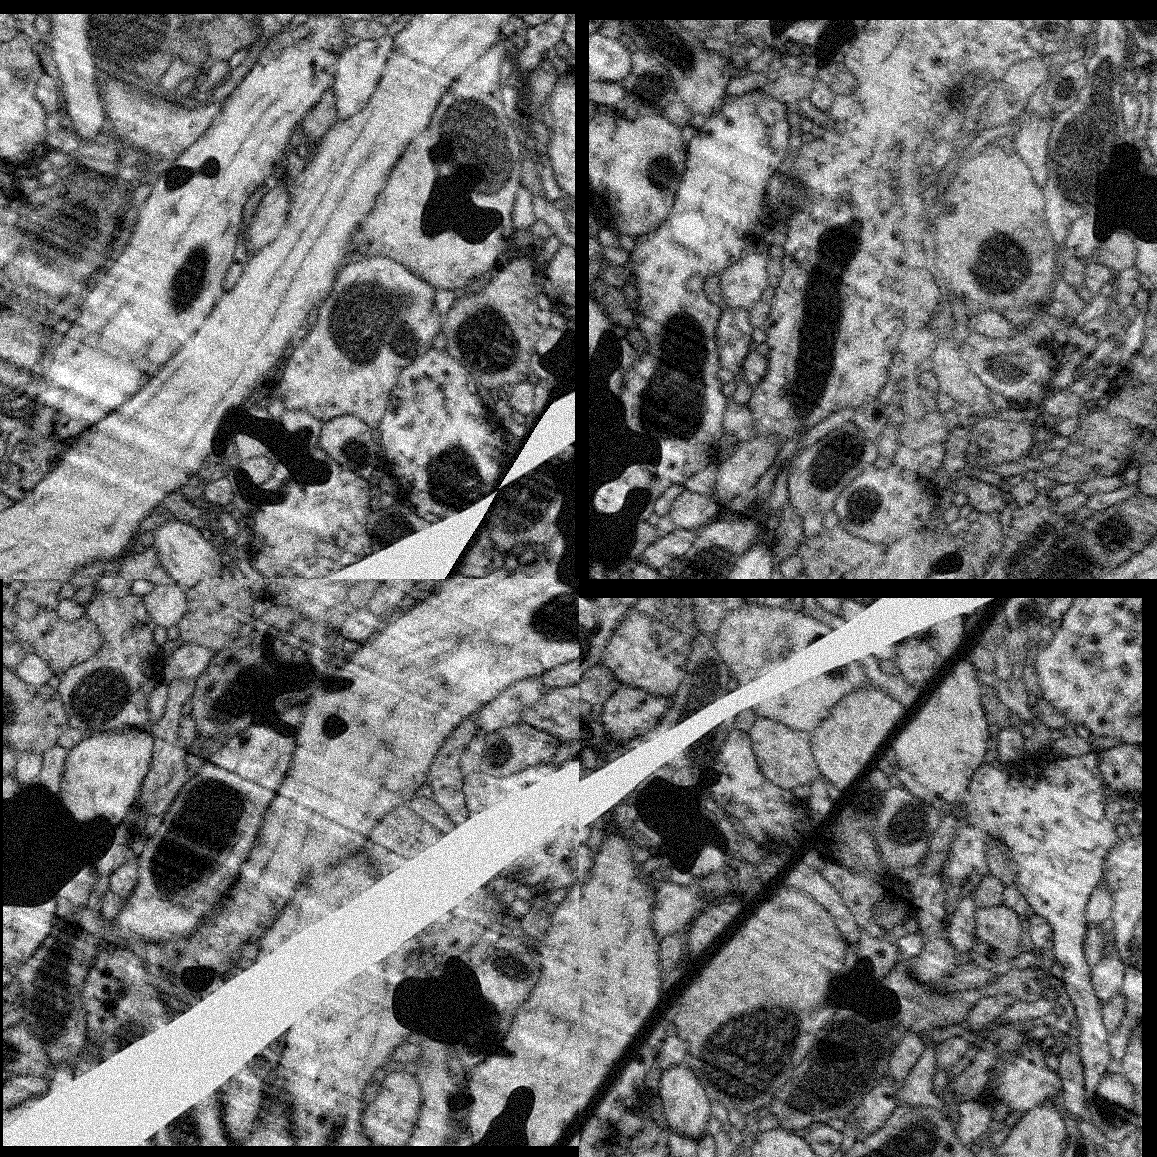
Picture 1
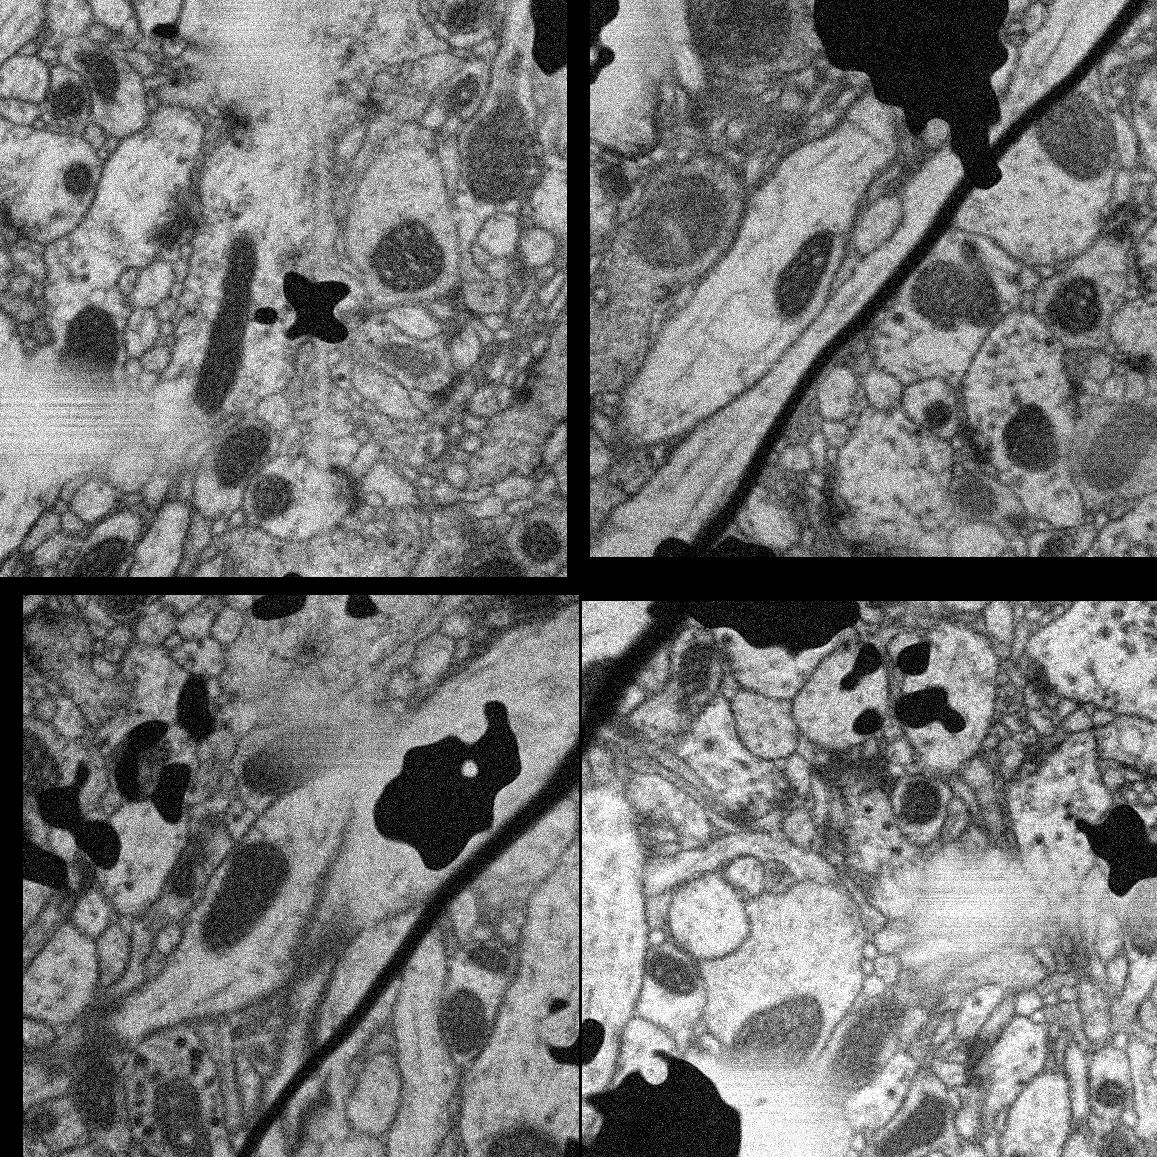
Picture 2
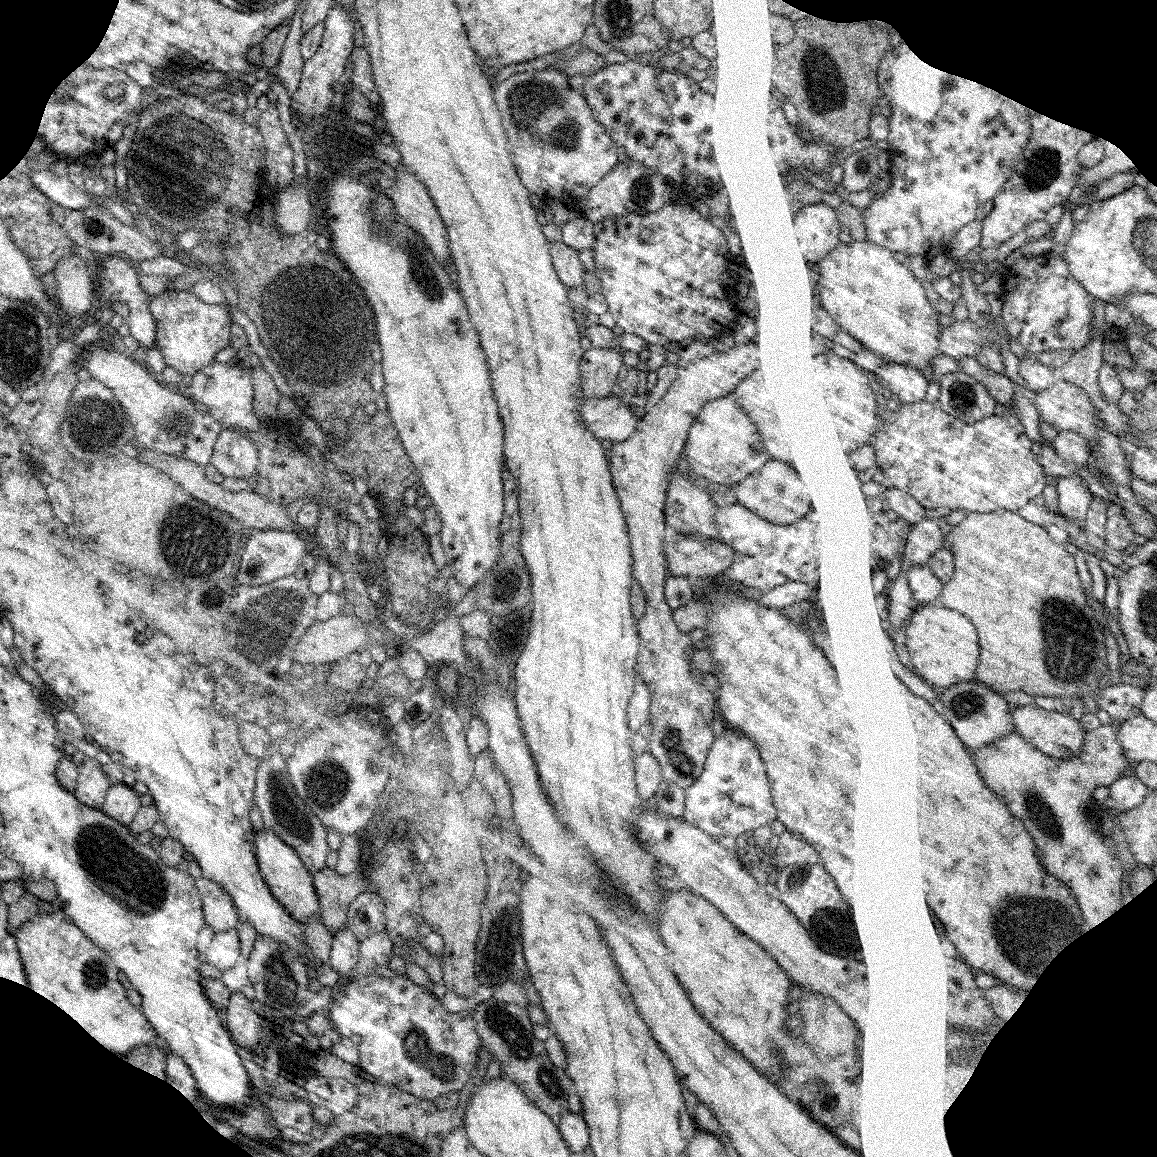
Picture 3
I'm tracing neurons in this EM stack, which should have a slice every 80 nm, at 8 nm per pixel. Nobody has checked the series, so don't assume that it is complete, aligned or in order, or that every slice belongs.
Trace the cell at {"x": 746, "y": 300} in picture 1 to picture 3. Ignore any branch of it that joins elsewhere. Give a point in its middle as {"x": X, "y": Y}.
{"x": 92, "y": 787}

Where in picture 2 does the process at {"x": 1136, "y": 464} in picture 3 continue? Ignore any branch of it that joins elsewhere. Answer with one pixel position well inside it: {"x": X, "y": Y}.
{"x": 981, "y": 1005}

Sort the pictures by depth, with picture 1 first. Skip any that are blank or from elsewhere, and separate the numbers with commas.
1, 2, 3

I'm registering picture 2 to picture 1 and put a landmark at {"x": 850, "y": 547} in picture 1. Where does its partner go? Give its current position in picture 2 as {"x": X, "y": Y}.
{"x": 261, "y": 539}

